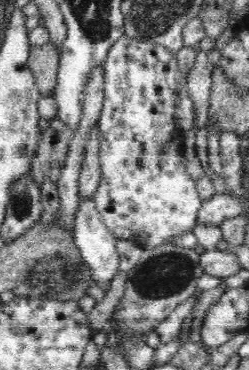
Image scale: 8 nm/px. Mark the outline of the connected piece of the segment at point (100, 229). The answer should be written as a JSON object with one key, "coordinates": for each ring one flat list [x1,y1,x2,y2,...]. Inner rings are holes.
{"coordinates":[[79,197,74,218,73,239,77,250,76,256,80,258,80,262,83,262,84,266,87,266,92,282,97,282,107,292,110,281,117,275,120,256,116,249,117,238,104,226,93,197,87,197,86,199]]}

